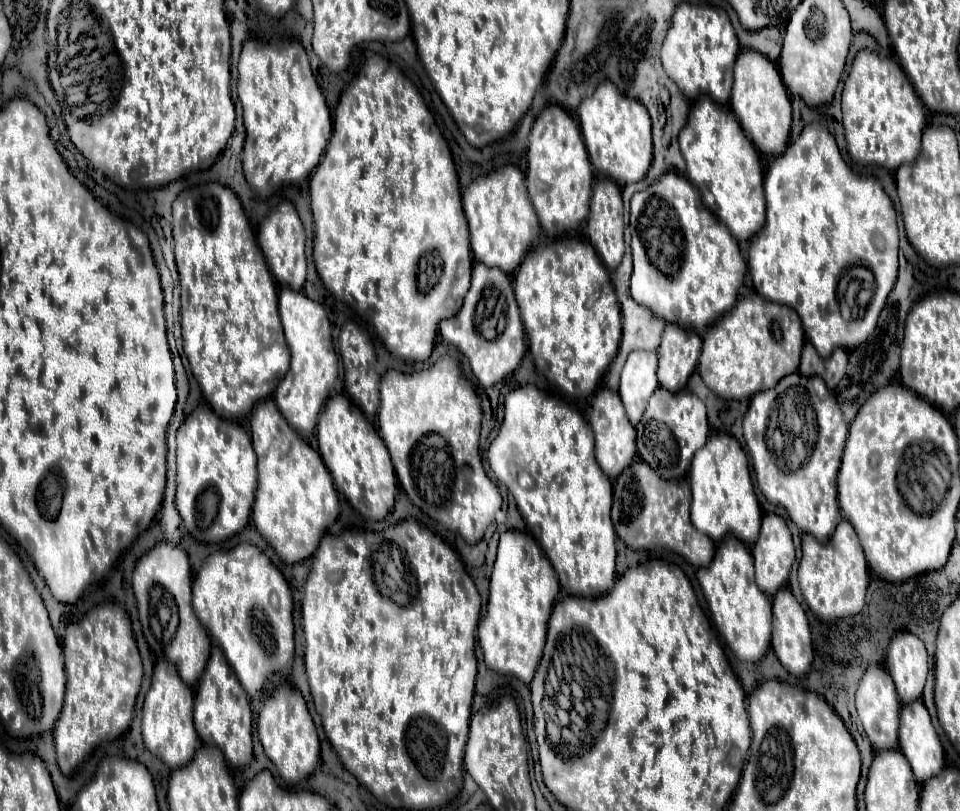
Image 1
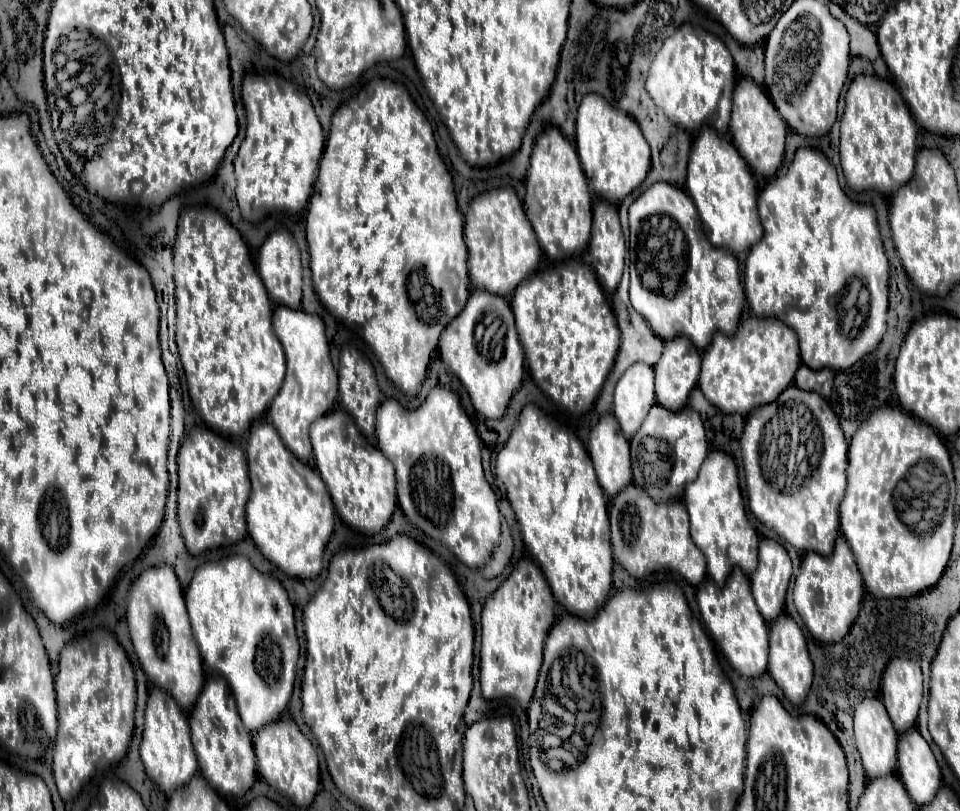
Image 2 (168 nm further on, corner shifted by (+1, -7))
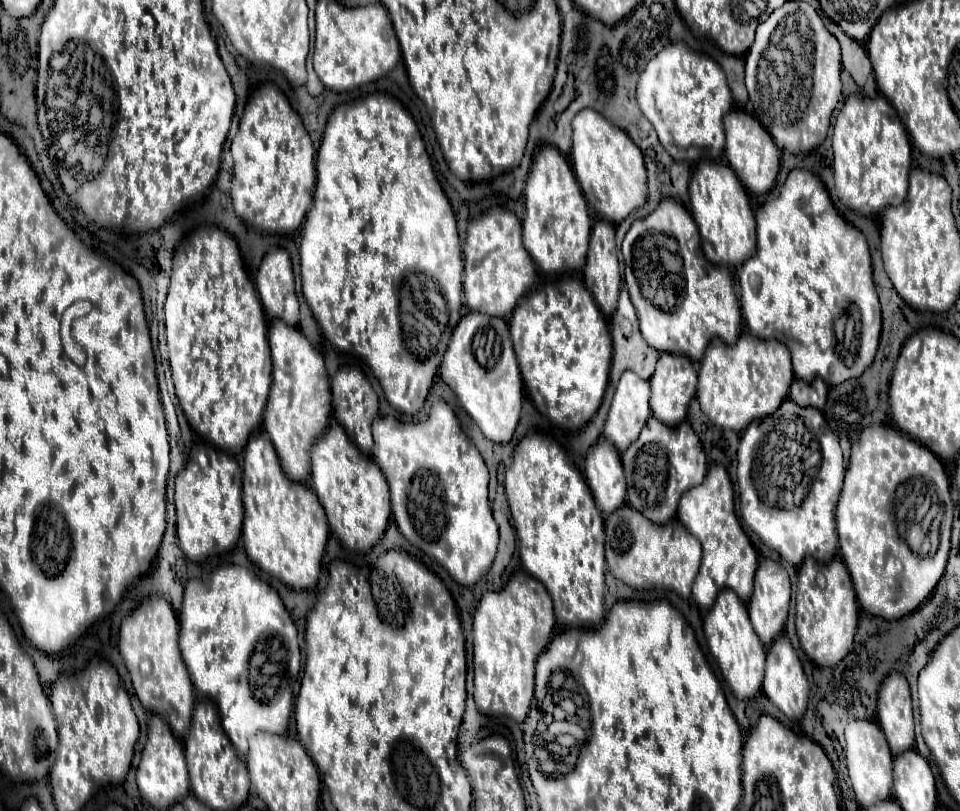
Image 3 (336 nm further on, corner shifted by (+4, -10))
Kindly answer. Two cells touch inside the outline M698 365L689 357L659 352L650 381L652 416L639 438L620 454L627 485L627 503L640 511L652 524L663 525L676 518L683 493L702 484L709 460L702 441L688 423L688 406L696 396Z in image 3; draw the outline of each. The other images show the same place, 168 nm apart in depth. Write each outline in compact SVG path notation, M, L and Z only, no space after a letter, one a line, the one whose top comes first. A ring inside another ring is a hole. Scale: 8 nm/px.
M659 352L656 369L650 381L650 406L652 416L662 421L664 425L675 428L676 425L687 419L688 406L696 396L698 385L698 365L691 362L689 357L675 353Z
M655 416L649 417L639 438L620 456L626 478L627 503L657 525L676 518L683 493L702 484L709 464L702 441L687 419L671 428Z

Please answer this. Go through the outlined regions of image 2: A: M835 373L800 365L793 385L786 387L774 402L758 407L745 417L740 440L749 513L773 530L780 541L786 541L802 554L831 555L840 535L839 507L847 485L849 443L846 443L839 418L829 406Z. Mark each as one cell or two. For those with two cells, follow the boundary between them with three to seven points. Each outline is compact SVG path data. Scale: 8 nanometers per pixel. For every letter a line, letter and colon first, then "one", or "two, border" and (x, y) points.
A: two, border (793, 385), (800, 389), (817, 391), (828, 401)

